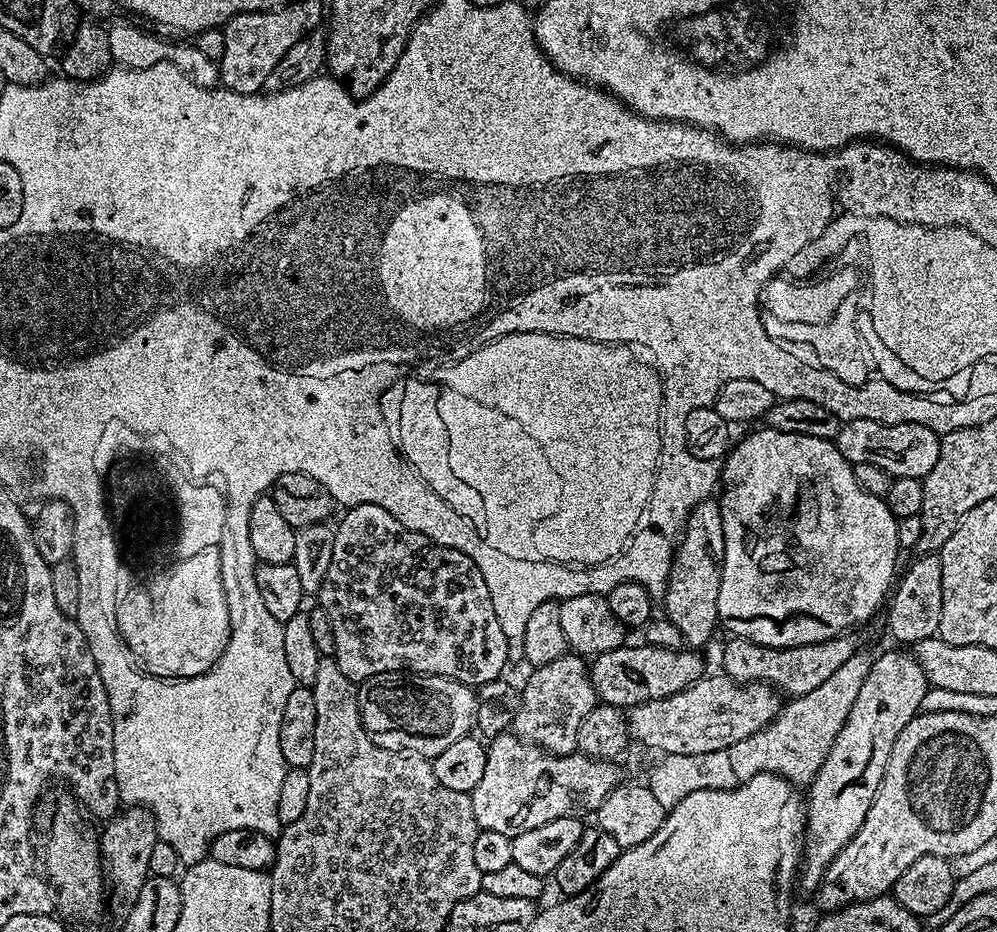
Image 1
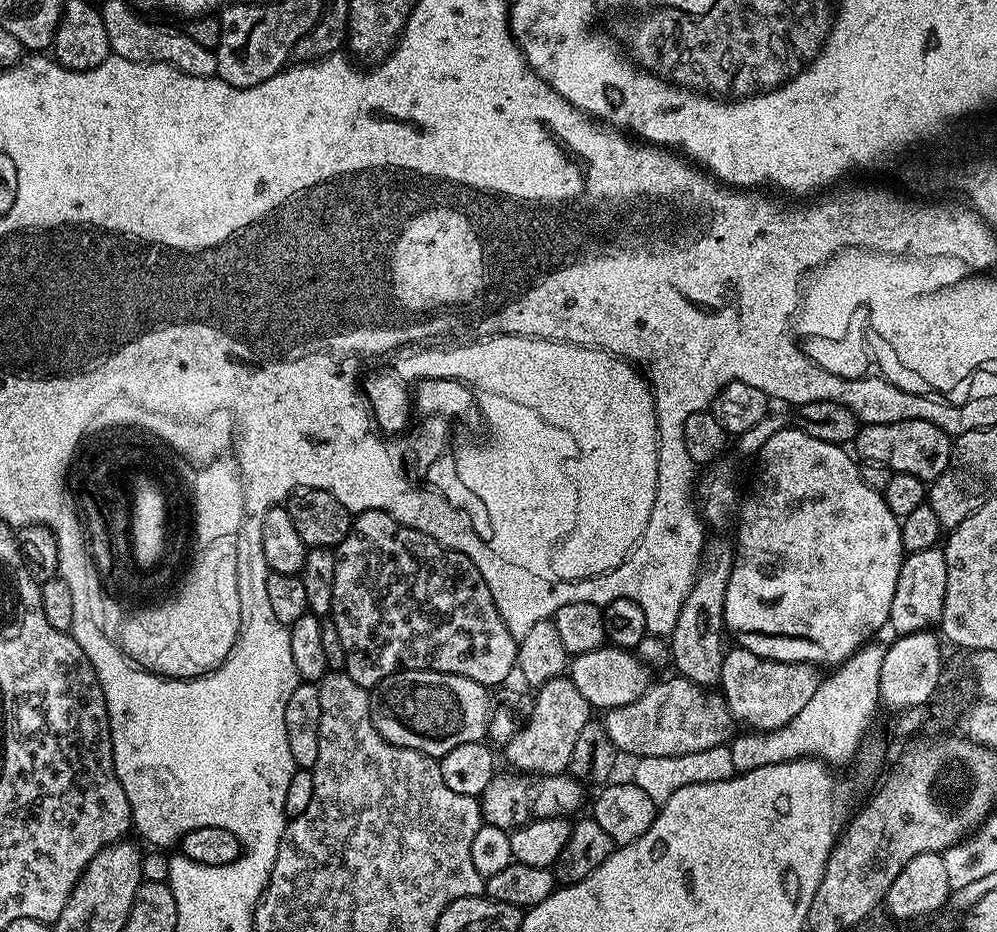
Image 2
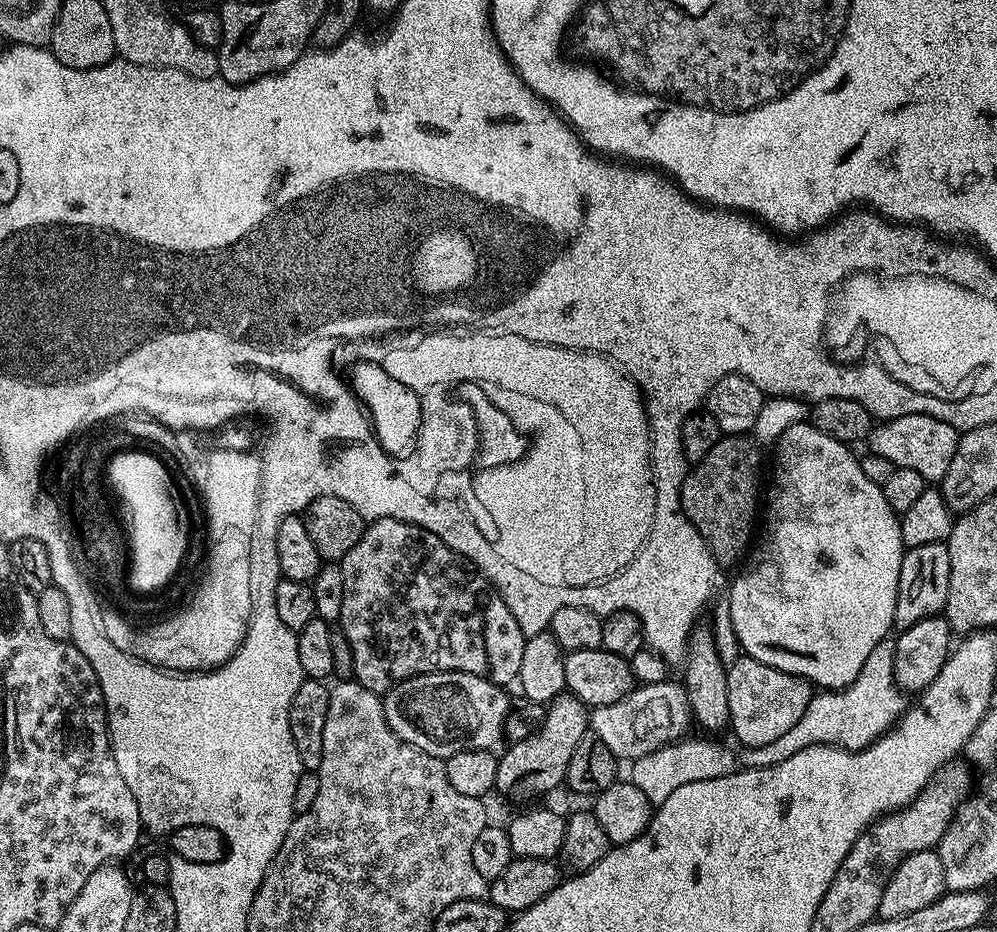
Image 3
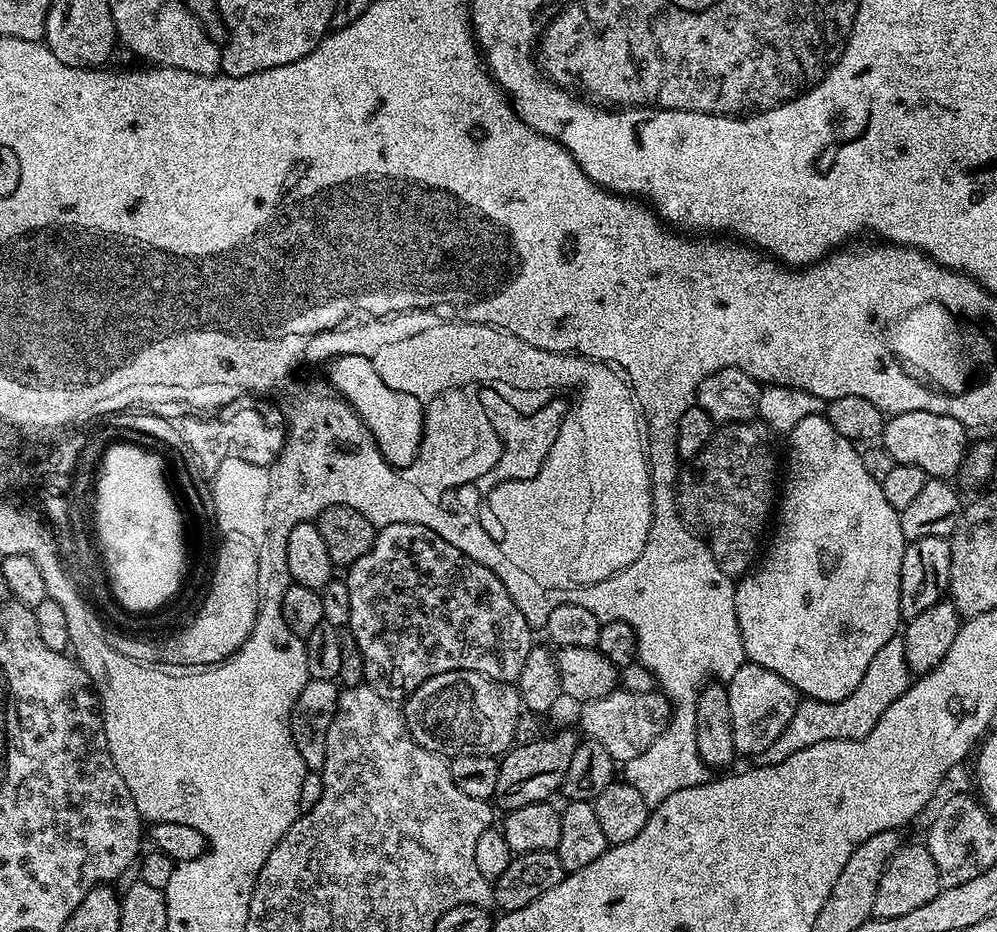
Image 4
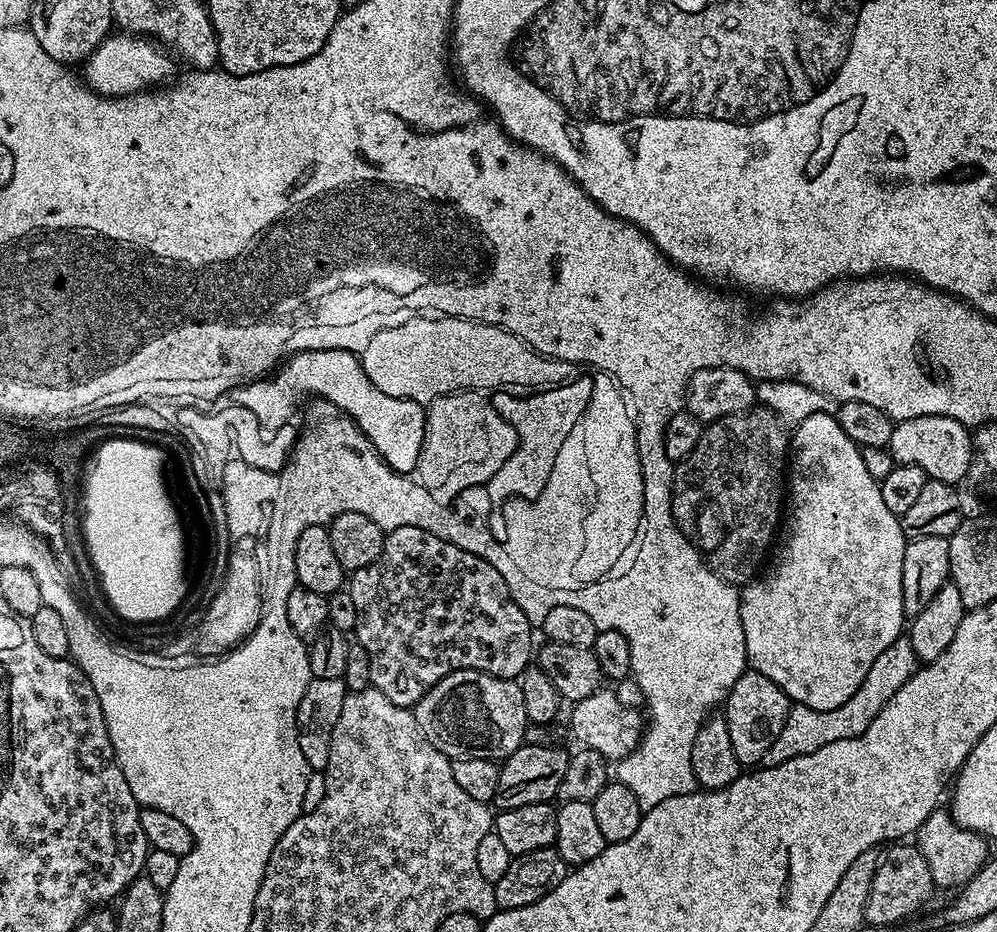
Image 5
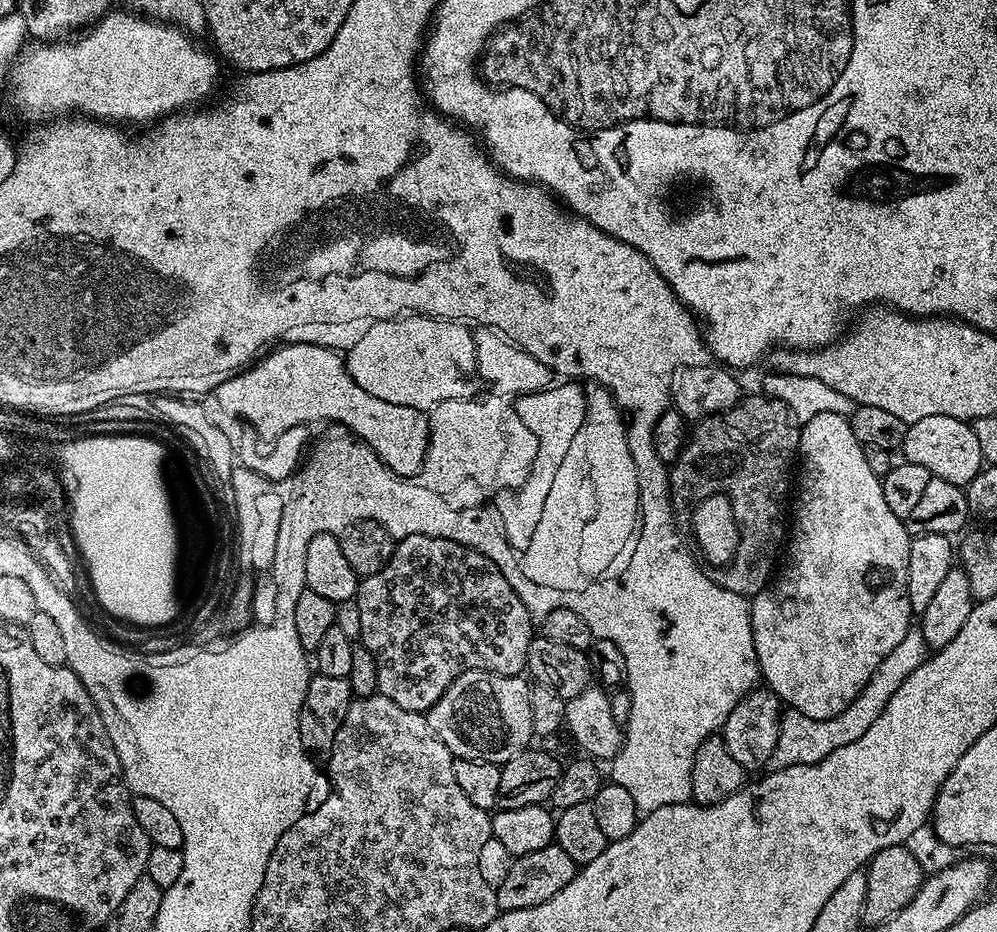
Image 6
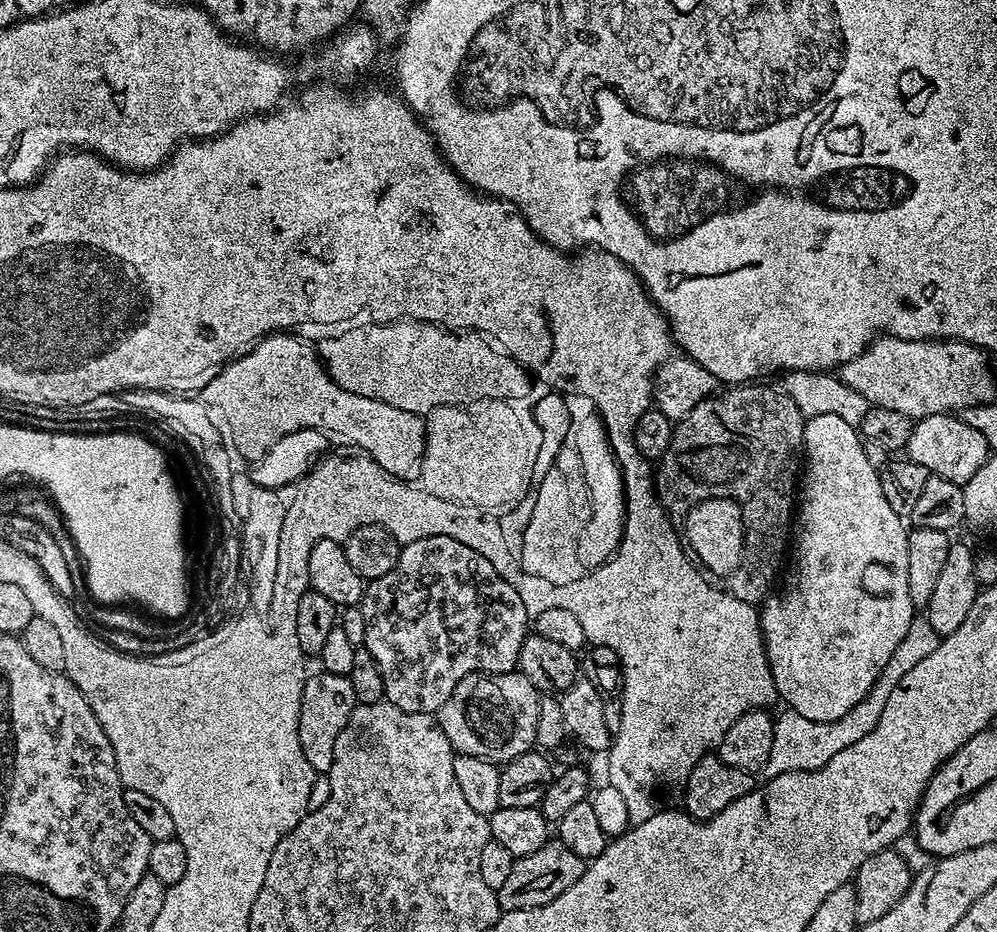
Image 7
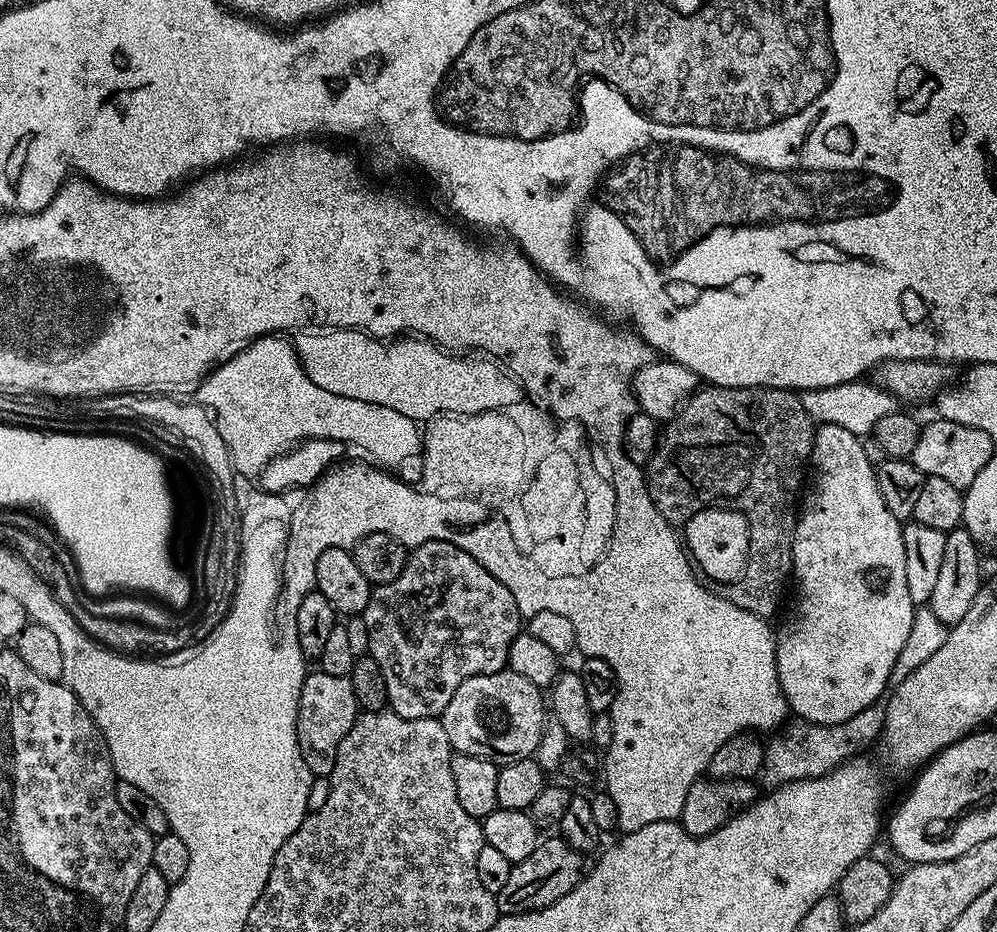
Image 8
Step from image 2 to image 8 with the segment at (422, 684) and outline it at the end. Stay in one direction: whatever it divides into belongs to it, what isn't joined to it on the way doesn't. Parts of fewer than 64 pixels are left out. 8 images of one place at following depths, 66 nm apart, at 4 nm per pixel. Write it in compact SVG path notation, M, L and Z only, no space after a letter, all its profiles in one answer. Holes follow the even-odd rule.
M511 670L466 678L444 707L442 723L446 738L459 755L486 758L497 766L514 764L529 759L540 744L546 696L534 682Z

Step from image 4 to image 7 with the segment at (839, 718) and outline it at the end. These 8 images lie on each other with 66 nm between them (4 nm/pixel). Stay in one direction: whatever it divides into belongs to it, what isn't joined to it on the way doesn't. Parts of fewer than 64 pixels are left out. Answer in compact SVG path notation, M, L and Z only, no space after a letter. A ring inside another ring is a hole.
M913 615L910 630L906 630L906 638L898 642L898 650L890 654L890 662L882 666L882 674L878 674L866 698L862 698L862 702L858 702L858 706L854 706L850 714L842 714L842 718L834 722L814 722L810 718L802 718L802 714L791 710L784 710L780 717L777 715L774 720L774 742L770 742L770 758L766 758L762 769L763 775L771 778L787 772L818 770L826 766L826 762L830 762L834 754L846 750L846 746L858 742L858 738L866 738L866 734L870 734L870 730L878 726L878 718L882 718L882 710L886 710L886 698L894 694L902 678L910 674L910 670L914 670L914 666L918 666L918 662L922 662L926 654L934 654L939 641L939 637L928 622L927 615Z

